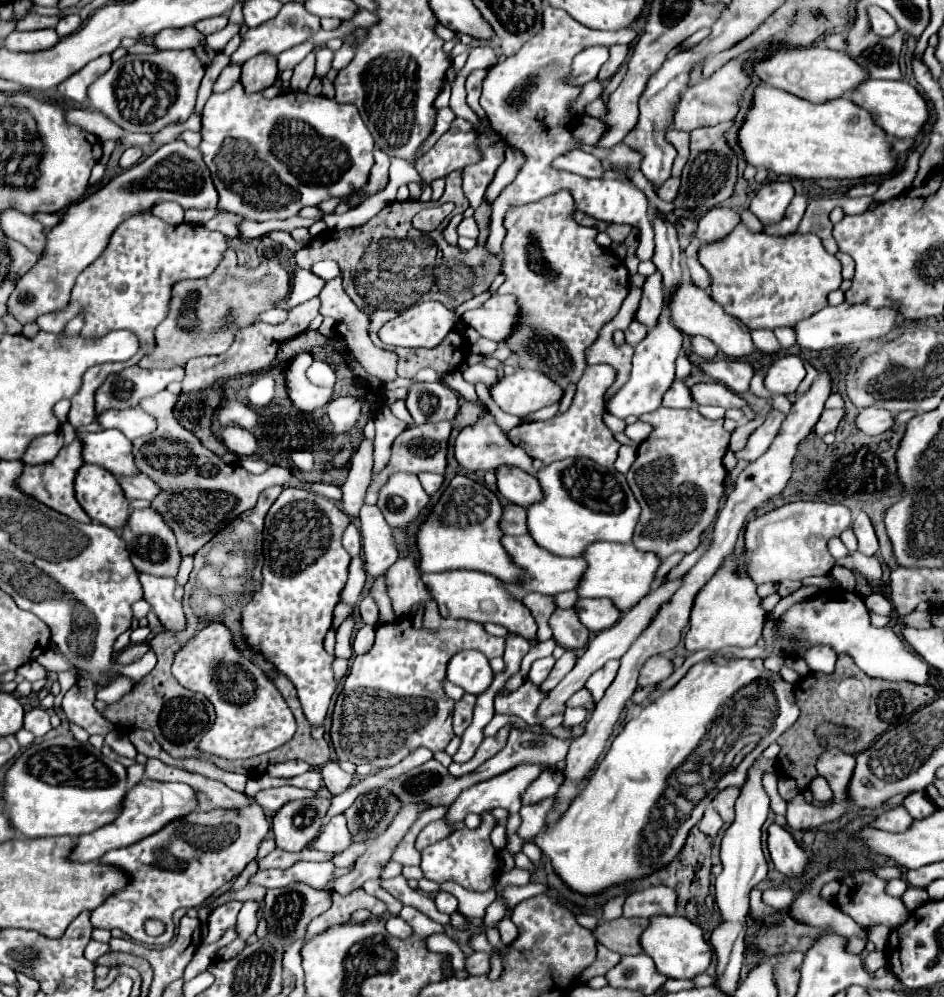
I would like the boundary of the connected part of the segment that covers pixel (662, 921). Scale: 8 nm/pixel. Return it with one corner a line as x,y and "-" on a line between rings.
656,916
650,920
650,926
642,932
640,944
644,952
654,960
656,970
666,978
682,978
692,980
694,976
706,972
712,962
712,946
706,944
704,934
698,924
690,922
682,916

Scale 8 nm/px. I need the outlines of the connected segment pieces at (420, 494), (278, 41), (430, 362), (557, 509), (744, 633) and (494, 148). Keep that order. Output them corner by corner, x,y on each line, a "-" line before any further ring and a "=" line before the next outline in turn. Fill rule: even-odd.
400,472
392,474
390,480
382,486
378,508
392,528
406,530
414,520
420,518
428,502
430,496
422,490
418,476
=
286,2
282,6
282,10
278,12
278,16
274,16
270,22
264,22
264,24
256,26
256,28
250,28
246,32
246,36
242,38
240,48
232,54
230,64
242,66
248,58
252,58
252,56
256,56
260,52
268,52
268,54
276,54
278,56
280,52
310,40
318,30
320,30
320,18
318,16
310,14
308,10
304,10
304,4
300,4
300,2
=
448,334
444,342
434,348
392,348
398,354
398,376
414,378
418,370
432,368
444,382
444,376
450,370
456,370
460,362
466,360
468,340
464,334
=
566,458
538,472
544,500
528,508
528,530
534,542
556,556
582,556
590,542
630,542
640,518
640,506
626,476
598,466
588,458
=
734,556
726,558
726,562
716,570
716,574
696,594
690,614
690,628
684,638
686,650
718,652
726,646
754,646
762,634
762,624
766,618
766,612
762,610
760,602
762,598
756,594
756,584
746,574
738,574
738,564
=
500,140
484,150
484,158
478,164
466,166
462,170
462,190
470,200
472,208
478,208
483,201
488,184
492,182
498,166
504,160
504,150
506,150
506,144

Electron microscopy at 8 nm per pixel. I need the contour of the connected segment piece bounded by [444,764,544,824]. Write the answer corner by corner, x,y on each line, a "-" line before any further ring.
522,764
522,766
516,766
514,770
508,770
508,772
504,772
504,774
498,774
498,776
494,776
494,778
486,780
486,782
478,782
478,784
470,786
468,790
464,790
464,792
448,806
448,812
446,812
444,820
458,824
458,822
464,822
464,818
466,818
468,814
472,814
472,812
474,812
474,814
478,814
478,812
482,814
482,812
494,810
494,808
504,808
504,810
508,810
508,812
512,810
510,814
518,814
520,808
522,808
522,794
524,794
524,790
528,788
530,782
534,782
534,780
540,776
542,770
544,770
542,766

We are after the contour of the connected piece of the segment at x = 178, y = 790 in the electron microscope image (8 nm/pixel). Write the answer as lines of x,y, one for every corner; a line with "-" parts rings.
144,778
138,786
128,790
126,802
122,806
120,816
112,824
102,826
100,830
96,830
92,834
80,836
76,840
76,848
72,850
70,858
76,860
76,862
98,860
98,858
102,858
106,852
110,852
114,848
130,846
130,844
146,838
146,836
162,830
162,826
166,826
166,822
172,822
174,818
184,818
186,814
194,812
196,806
198,806
196,792
188,784
164,784
164,782

